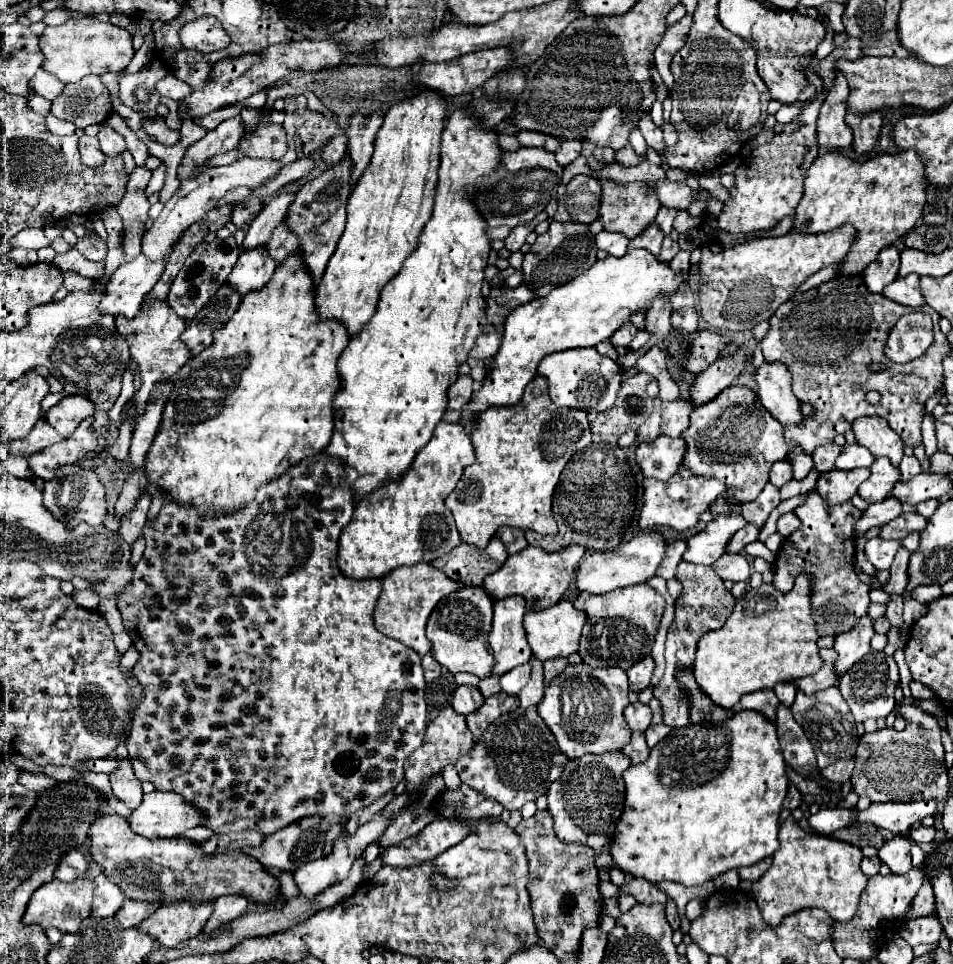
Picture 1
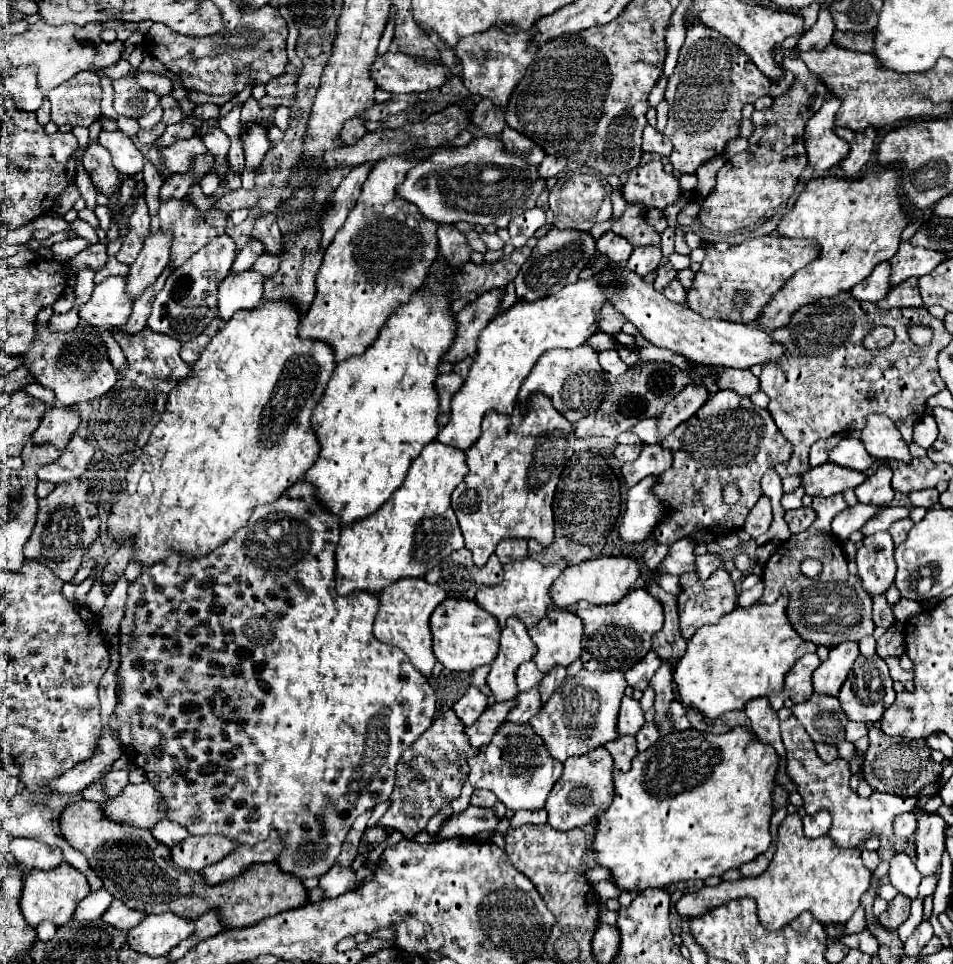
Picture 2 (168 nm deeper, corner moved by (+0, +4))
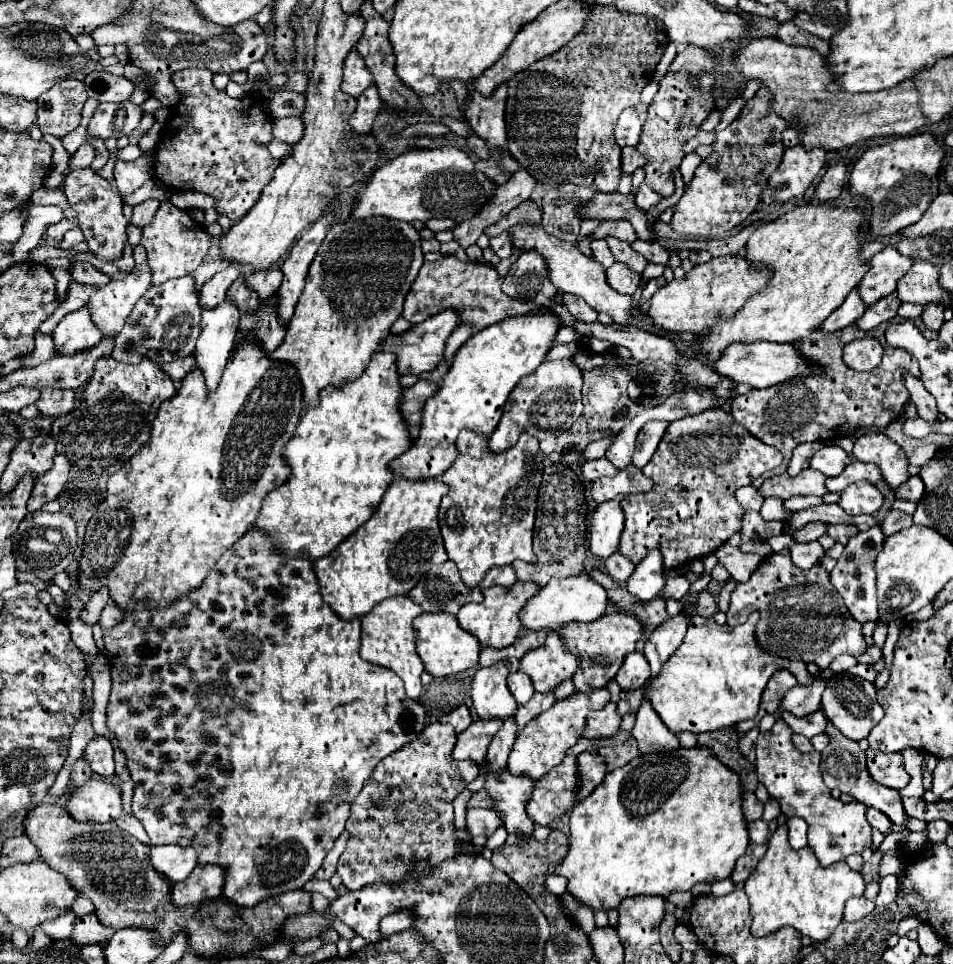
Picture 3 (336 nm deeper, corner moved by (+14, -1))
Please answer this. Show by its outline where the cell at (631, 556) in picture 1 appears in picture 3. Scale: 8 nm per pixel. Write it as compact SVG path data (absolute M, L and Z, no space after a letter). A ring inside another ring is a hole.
M585 571L567 579L551 579L521 609L521 627L531 629L531 631L541 631L541 629L559 631L567 623L591 623L605 615L607 603L609 599L607 599L605 589L599 587Z

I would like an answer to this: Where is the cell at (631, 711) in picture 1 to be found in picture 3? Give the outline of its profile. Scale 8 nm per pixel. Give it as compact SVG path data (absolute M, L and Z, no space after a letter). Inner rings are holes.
M607 703L601 711L591 711L589 719L587 719L587 727L583 731L581 737L585 739L595 739L599 735L615 735L619 731L621 725L621 715L617 713L617 705L615 703Z

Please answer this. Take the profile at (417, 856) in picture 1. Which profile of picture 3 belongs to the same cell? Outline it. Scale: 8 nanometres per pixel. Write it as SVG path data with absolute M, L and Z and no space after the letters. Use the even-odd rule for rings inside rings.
M469 809L467 811L467 829L471 835L493 835L501 827L501 817L493 809Z

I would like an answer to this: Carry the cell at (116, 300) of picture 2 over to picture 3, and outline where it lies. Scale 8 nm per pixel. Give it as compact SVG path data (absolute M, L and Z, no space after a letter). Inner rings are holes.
M87 307L77 309L61 319L51 333L55 355L75 355L95 347L101 341L101 333L93 327Z

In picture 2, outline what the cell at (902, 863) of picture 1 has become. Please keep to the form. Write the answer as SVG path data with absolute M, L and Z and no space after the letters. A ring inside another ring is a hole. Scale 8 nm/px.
M895 852L891 858L891 868L889 868L889 882L905 896L917 898L919 896L919 882L921 874L915 868L915 862L905 854L905 852Z

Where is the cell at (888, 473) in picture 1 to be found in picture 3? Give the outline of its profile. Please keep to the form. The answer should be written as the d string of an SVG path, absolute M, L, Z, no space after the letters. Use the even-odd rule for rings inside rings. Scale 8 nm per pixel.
M857 481L843 489L839 505L849 515L873 515L883 505L883 495L869 481Z

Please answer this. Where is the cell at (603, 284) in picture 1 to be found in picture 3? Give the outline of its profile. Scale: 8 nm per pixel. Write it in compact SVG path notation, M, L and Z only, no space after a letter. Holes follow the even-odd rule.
M531 313L531 315L521 315L521 317L509 317L501 323L495 323L479 333L475 333L453 357L453 363L441 383L441 387L437 389L435 395L431 395L425 401L425 407L421 411L421 431L419 437L413 441L413 445L401 455L397 457L389 469L393 475L399 475L403 479L409 481L425 481L425 479L435 479L439 475L443 475L449 465L455 461L457 457L457 449L455 449L455 439L459 435L461 429L469 429L475 431L479 435L491 435L501 419L503 413L503 405L509 397L509 393L513 391L513 387L519 383L521 377L533 373L543 361L545 361L545 353L549 351L555 335L559 331L559 323L551 313Z

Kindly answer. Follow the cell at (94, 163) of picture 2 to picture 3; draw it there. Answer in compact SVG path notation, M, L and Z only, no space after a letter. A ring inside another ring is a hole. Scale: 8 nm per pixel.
M77 169L71 171L64 182L64 192L77 213L75 221L85 235L85 243L91 253L95 253L103 261L117 261L123 255L123 247L127 243L127 219L123 215L123 199L113 183L99 177L93 169Z

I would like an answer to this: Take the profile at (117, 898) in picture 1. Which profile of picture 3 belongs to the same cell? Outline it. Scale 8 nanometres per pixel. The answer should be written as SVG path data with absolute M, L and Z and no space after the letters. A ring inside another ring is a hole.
M69 911L53 921L47 921L41 925L41 931L47 933L51 939L69 939L71 931L73 931L73 923L75 923L75 913Z

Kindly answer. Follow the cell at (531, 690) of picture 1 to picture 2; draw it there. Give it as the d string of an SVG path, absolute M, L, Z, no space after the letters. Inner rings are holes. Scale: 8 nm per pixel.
M537 688L535 690L527 690L527 692L519 692L517 706L509 712L507 720L517 722L517 724L525 724L539 710L541 710L541 698L539 698L539 690Z

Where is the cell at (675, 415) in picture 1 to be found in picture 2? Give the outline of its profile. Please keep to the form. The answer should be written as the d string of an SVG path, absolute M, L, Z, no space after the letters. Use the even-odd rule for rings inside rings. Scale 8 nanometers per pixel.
M649 418L649 420L643 420L643 422L635 424L631 430L633 430L643 442L653 444L653 442L659 440L659 432L655 430L655 426L657 426L657 418Z

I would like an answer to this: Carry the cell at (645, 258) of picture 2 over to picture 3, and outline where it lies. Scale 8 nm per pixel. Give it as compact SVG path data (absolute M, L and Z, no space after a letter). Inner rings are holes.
M613 263L605 271L605 275L607 275L607 283L617 293L623 293L623 295L633 295L641 283L641 277L635 275L633 271L629 271L629 267L621 267L621 263Z

